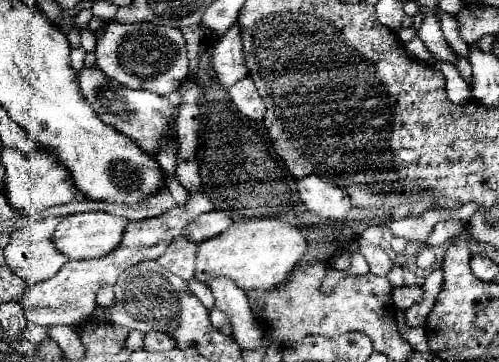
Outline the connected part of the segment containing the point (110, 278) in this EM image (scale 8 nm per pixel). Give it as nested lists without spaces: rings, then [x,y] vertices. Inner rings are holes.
[[[190,194],[188,196],[190,202],[184,208],[172,208],[170,212],[156,216],[156,218],[148,218],[142,222],[130,222],[126,226],[126,234],[122,236],[122,242],[114,248],[114,252],[102,256],[102,258],[94,258],[94,260],[68,260],[54,278],[46,280],[46,282],[38,282],[34,286],[28,286],[20,296],[18,302],[24,310],[26,320],[40,324],[40,326],[56,326],[56,324],[80,324],[84,320],[90,318],[90,314],[96,308],[96,292],[102,286],[114,286],[118,276],[144,260],[156,260],[160,258],[168,244],[178,238],[182,234],[182,230],[194,222],[200,214],[210,212],[214,208],[214,204],[210,202],[210,198],[206,194]]]

